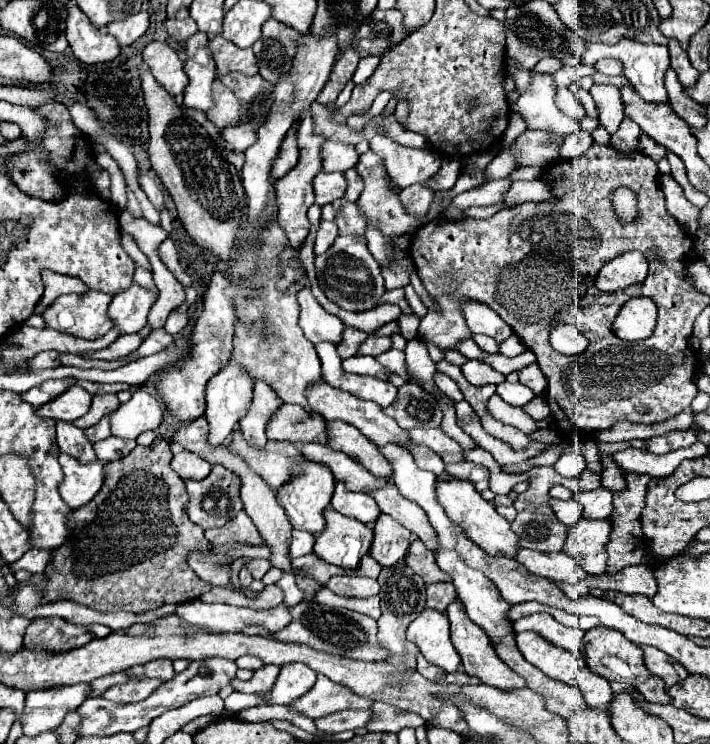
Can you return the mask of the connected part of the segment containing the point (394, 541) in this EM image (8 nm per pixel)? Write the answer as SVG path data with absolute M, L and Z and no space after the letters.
M380 514L374 522L374 540L370 546L370 556L382 566L392 566L406 556L412 534L394 518Z

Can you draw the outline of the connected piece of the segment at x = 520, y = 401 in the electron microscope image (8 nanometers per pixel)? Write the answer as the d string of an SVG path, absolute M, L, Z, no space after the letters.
M502 382L502 384L498 384L496 394L502 396L502 400L506 400L512 406L524 406L534 398L534 392L528 386L520 384L520 382L516 382L516 384Z

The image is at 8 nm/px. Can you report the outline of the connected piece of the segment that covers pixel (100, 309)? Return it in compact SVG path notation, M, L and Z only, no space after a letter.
M90 290L88 294L64 294L54 300L42 314L46 328L84 338L102 338L114 324L106 310L112 296Z

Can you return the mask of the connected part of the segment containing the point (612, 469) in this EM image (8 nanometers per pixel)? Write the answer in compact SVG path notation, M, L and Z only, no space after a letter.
M604 458L602 464L604 464L604 472L602 472L602 478L600 478L600 480L602 480L602 486L604 486L606 490L610 490L610 492L624 490L626 482L624 482L624 478L622 478L622 470L614 466L614 460L612 460L612 458Z

